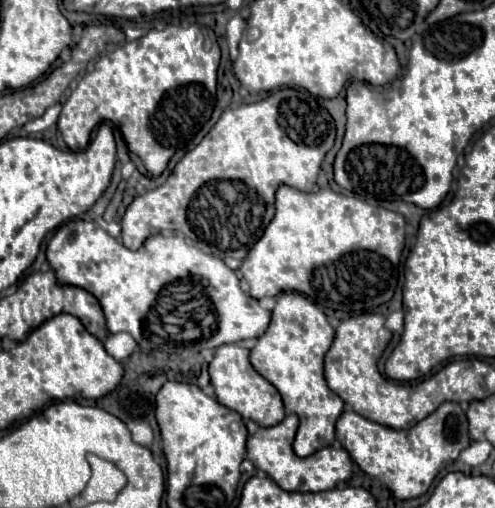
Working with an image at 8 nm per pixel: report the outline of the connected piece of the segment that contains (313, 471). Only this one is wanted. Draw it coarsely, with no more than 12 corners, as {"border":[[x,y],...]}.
{"border":[[294,414],[247,420],[247,458],[283,490],[321,492],[353,476],[345,448],[293,452]]}

